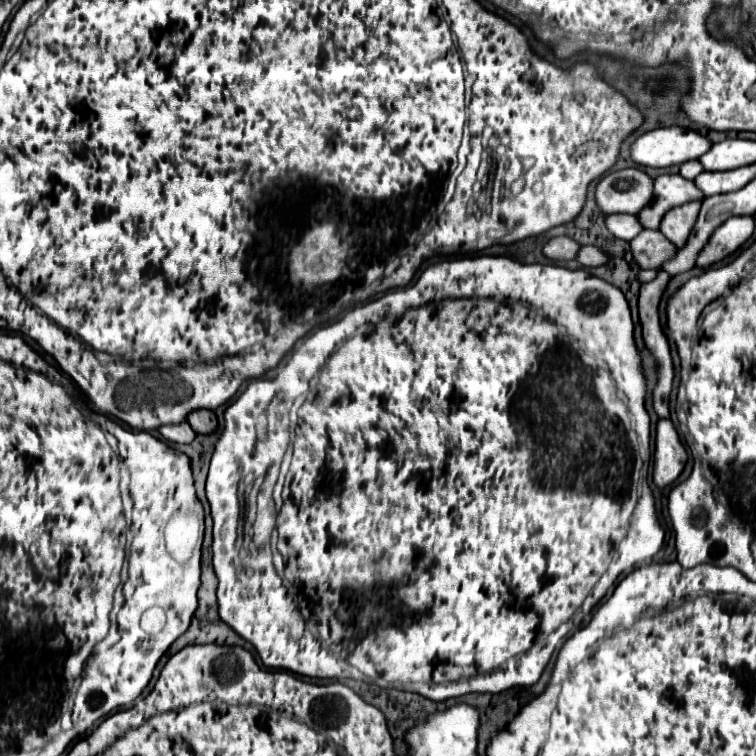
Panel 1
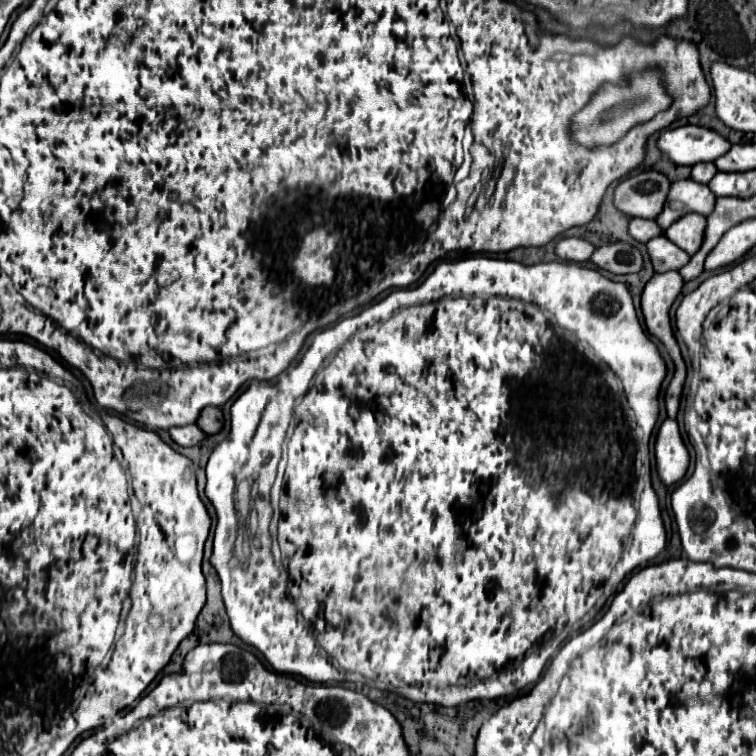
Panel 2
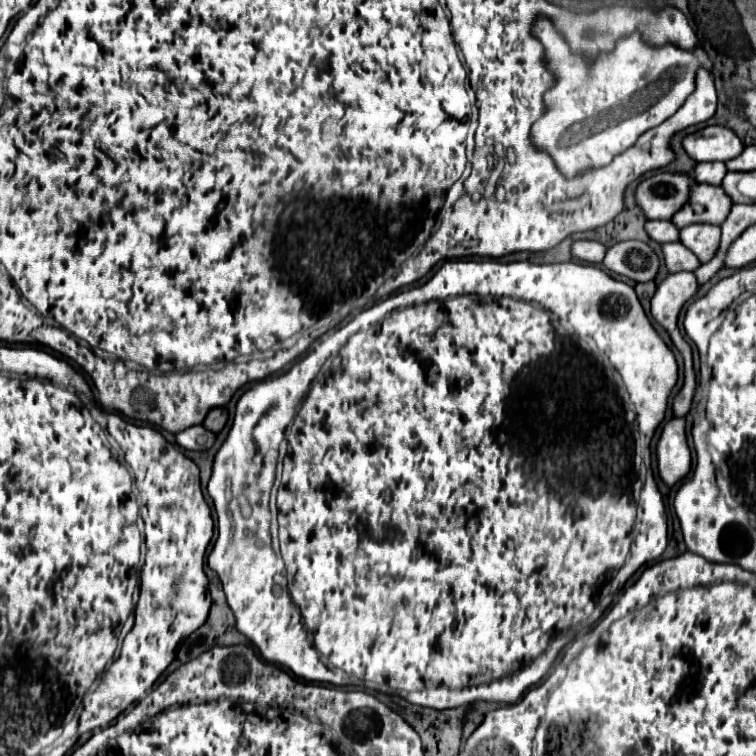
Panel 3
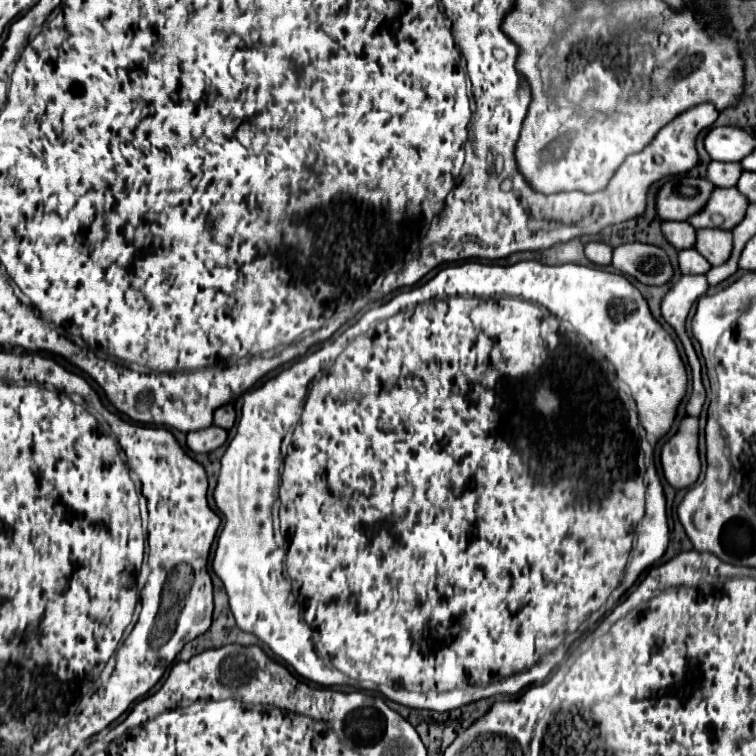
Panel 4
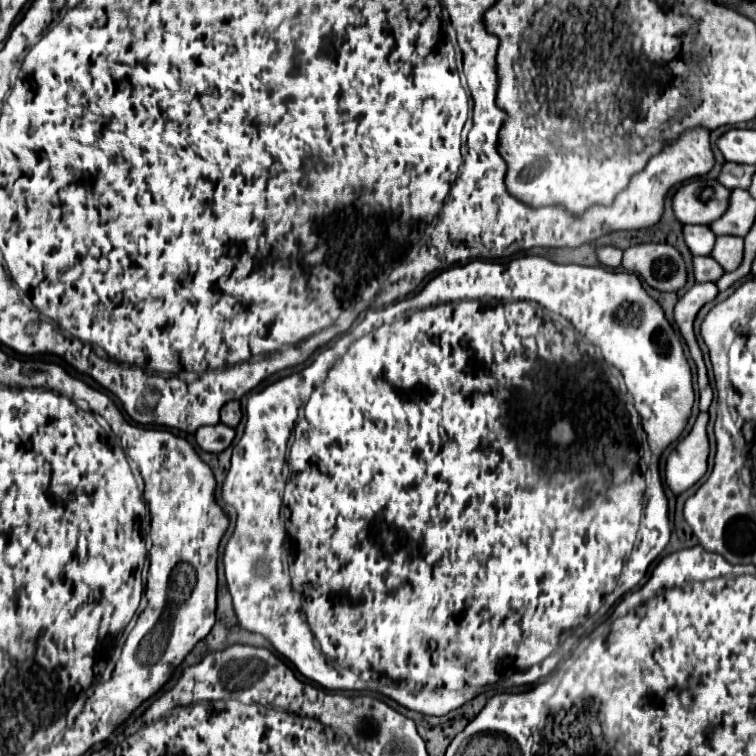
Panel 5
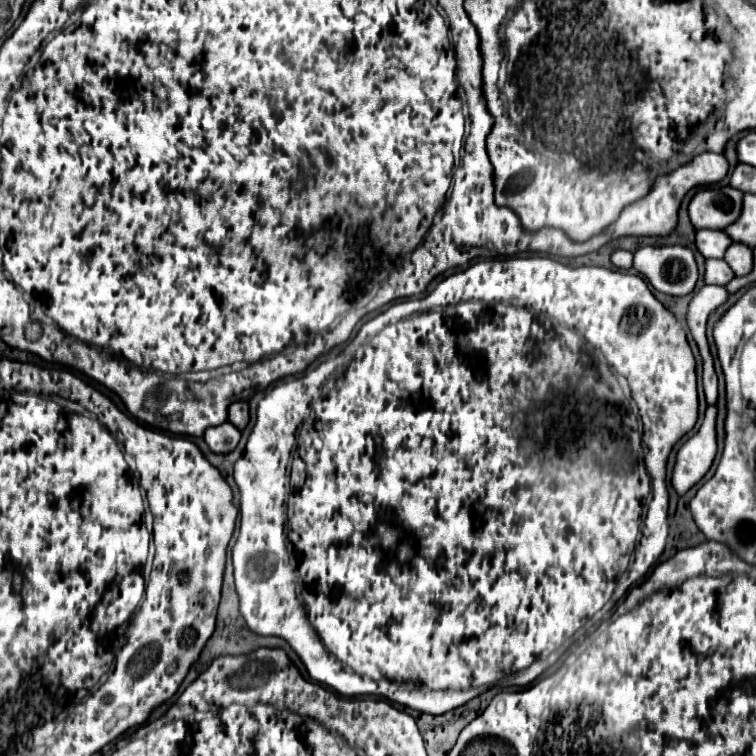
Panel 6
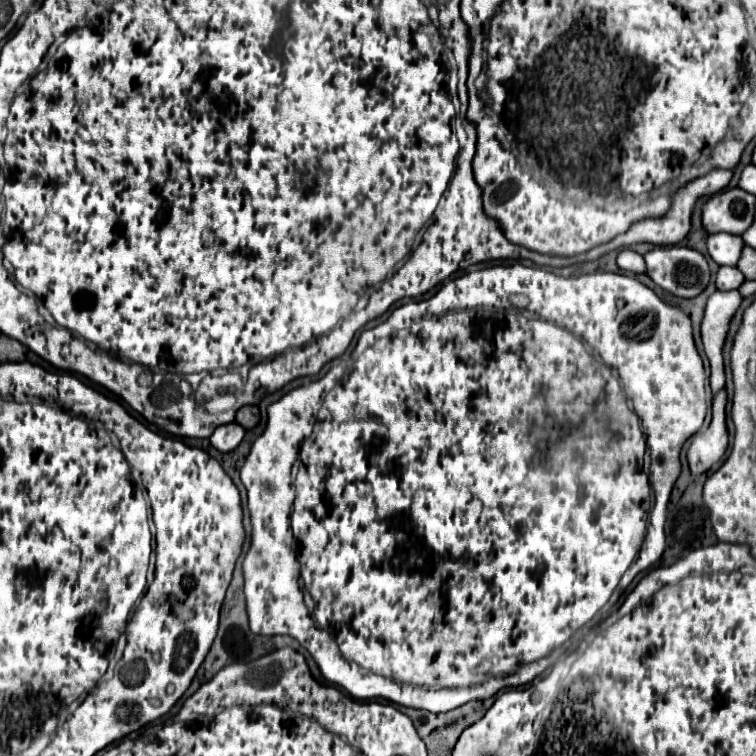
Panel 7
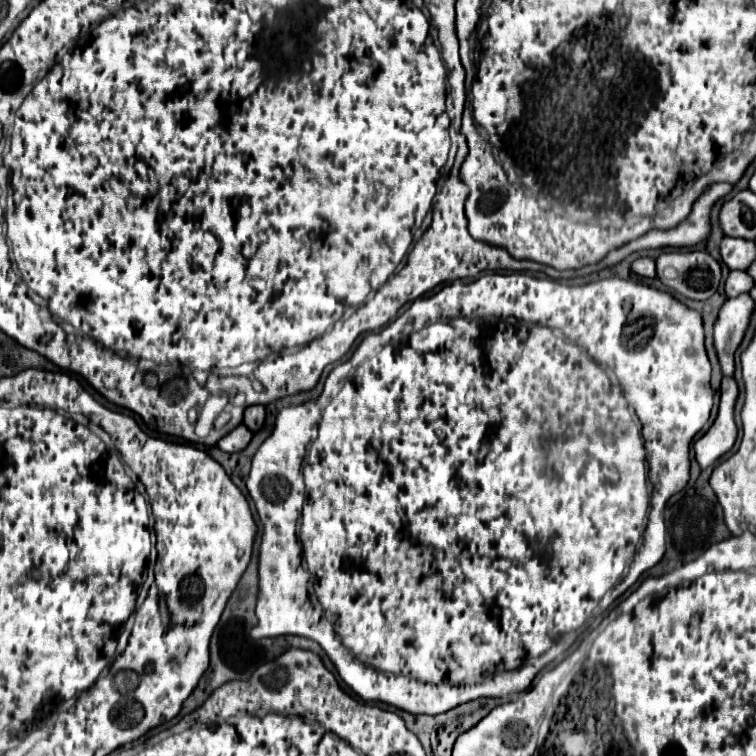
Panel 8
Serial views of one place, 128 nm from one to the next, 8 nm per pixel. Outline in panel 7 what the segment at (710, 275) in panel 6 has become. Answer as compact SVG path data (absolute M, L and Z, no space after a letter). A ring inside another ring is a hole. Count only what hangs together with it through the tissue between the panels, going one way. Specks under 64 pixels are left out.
M720 266L718 276L716 276L716 286L718 290L736 290L744 282L744 274L740 274L738 268L734 266Z

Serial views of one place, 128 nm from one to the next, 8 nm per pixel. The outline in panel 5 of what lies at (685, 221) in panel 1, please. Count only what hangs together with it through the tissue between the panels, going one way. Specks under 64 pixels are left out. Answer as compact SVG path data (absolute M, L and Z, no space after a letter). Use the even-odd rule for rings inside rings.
M718 236L712 256L726 272L732 272L742 262L744 240L742 238L734 238L734 236Z

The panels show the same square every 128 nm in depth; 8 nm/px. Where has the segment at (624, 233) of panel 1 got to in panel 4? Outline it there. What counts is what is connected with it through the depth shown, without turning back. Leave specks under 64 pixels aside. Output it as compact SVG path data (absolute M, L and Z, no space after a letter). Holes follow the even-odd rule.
M662 222L662 232L678 250L696 246L696 228L692 228L688 222Z

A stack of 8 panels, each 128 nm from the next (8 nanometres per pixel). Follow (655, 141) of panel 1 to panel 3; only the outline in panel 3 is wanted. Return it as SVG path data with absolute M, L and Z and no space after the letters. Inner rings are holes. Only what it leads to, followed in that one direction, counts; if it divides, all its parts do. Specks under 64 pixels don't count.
M706 126L684 138L686 152L696 162L726 162L744 150L742 140L726 126Z

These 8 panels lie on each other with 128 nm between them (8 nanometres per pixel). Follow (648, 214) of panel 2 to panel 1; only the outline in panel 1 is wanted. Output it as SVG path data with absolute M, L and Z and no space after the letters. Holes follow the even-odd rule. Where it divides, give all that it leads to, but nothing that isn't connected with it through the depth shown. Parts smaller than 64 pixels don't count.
M612 170L596 186L596 202L604 214L636 214L654 198L654 180L638 170Z

